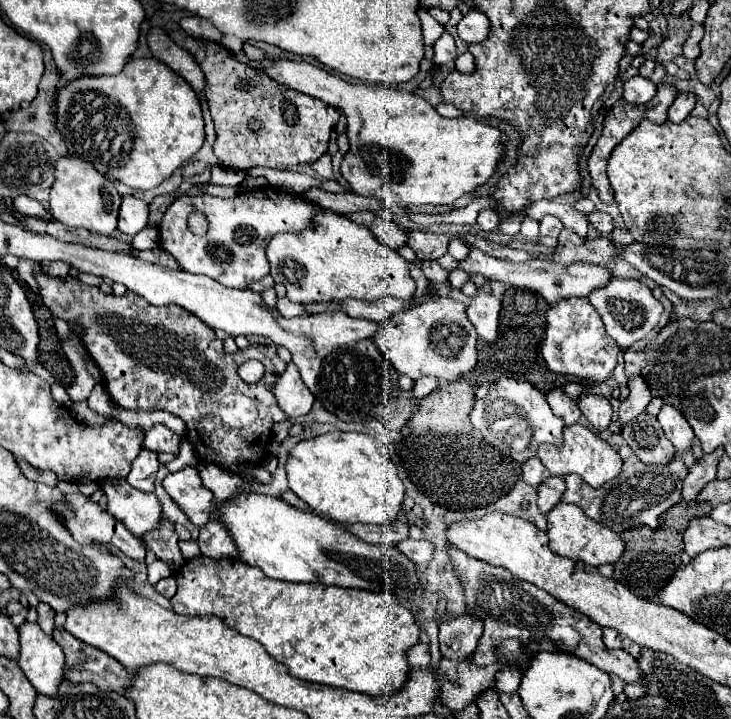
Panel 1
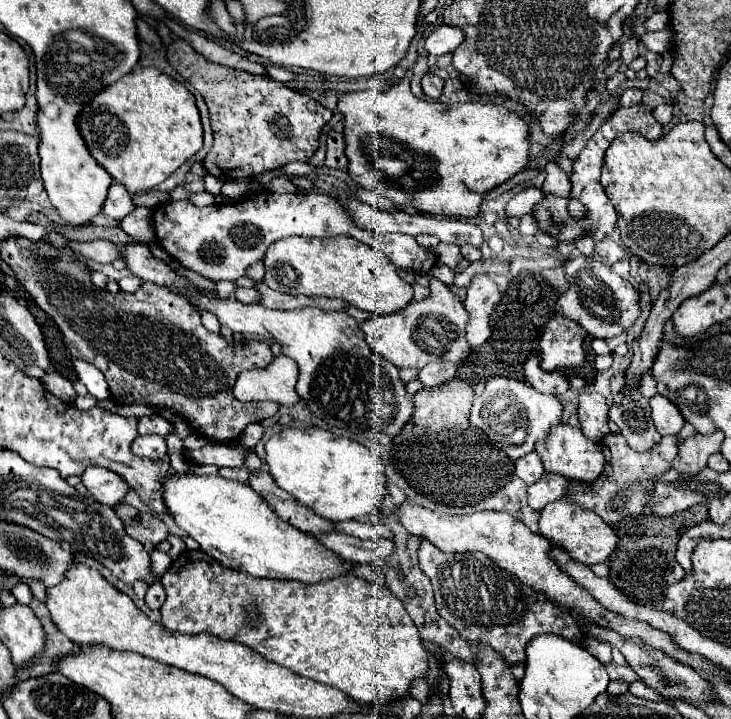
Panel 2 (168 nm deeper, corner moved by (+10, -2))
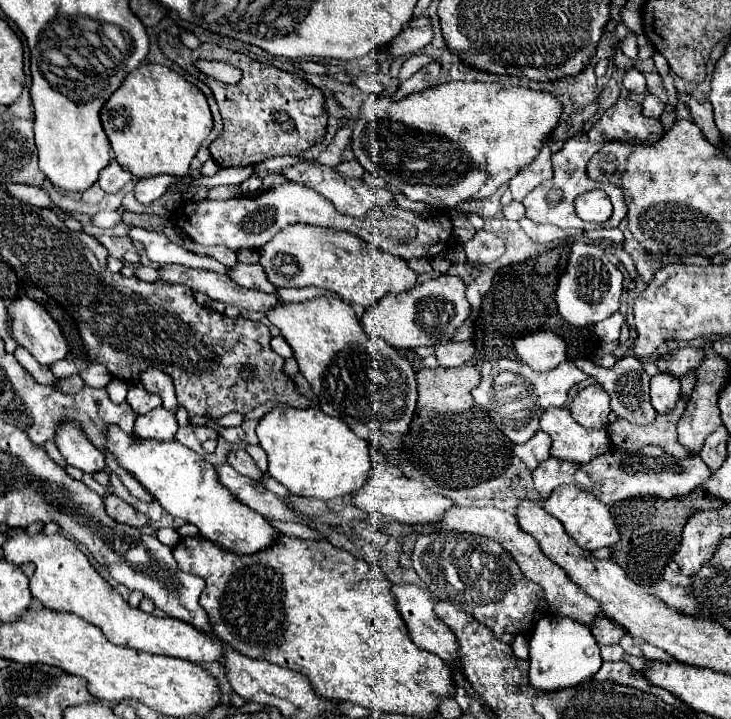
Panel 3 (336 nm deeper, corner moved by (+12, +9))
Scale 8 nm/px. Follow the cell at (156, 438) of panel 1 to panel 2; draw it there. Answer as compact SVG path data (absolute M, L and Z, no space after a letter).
M152 415L152 417L142 417L138 421L138 433L140 435L162 435L168 437L172 431L172 425L162 419L160 415Z

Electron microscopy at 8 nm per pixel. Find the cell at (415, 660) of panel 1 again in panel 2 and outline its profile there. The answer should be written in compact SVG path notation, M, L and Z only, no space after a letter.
M426 677L422 679L416 679L412 685L410 685L410 695L414 699L418 699L420 703L428 703L428 693L430 693L430 681Z

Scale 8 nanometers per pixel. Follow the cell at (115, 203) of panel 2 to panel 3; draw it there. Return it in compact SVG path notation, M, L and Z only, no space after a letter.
M110 160L108 168L104 168L104 172L100 172L100 178L98 178L98 184L104 192L120 192L124 188L126 182L130 182L134 176L122 168L116 160Z

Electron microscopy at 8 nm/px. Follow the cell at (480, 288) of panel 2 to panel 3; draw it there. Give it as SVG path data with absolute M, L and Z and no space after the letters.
M478 230L470 240L464 242L466 258L476 264L488 264L504 254L504 240L498 238L494 232Z

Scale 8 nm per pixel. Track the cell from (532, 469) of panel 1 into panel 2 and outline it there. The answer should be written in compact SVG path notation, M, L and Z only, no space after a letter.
M528 453L528 455L520 457L514 465L516 465L516 475L528 485L536 483L544 473L544 465L536 453Z

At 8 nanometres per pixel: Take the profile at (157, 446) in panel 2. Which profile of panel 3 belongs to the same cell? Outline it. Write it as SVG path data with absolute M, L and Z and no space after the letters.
M154 408L152 412L138 416L134 424L134 434L140 438L154 438L154 440L172 440L178 430L176 414L162 408Z

